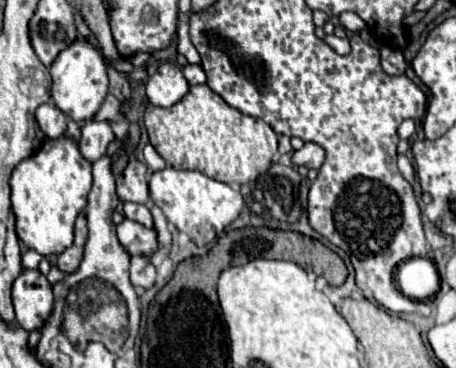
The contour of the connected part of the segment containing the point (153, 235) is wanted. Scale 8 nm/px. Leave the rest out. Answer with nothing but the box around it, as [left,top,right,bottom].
[117,218,157,254]

